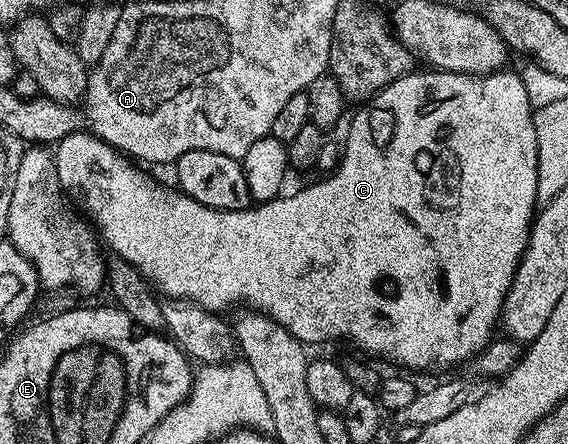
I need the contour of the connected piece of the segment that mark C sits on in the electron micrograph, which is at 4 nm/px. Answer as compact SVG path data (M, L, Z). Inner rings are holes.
M501 69L489 75L463 75L453 71L420 70L424 71L413 70L386 85L357 110L361 111L356 116L351 116L349 136L342 146L340 164L336 170L327 177L320 177L324 179L317 183L302 188L297 195L285 194L259 205L249 205L245 211L219 211L194 201L179 189L171 186L159 187L150 176L139 171L141 168L129 156L84 129L73 129L55 144L54 158L60 188L89 220L96 219L99 238L106 247L108 242L107 250L134 265L134 269L161 296L168 299L187 299L189 303L197 303L203 311L213 313L225 313L231 307L245 303L245 308L259 311L261 315L269 315L305 345L324 343L327 339L344 339L349 335L362 350L369 351L372 355L381 355L382 358L397 363L400 366L397 368L407 369L409 372L440 371L443 367L456 367L464 362L467 364L493 341L492 330L495 327L497 330L501 322L504 298L514 281L516 267L528 244L528 232L534 218L538 193L538 141L535 140L532 120L534 108L527 97L526 85L516 71ZM383 279L392 282L392 295L380 291L380 282Z

